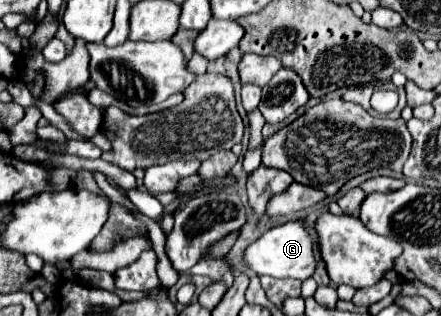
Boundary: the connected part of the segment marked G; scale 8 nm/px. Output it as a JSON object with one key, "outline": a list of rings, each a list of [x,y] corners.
{"outline":[[[287,221],[283,225],[277,225],[269,229],[261,239],[257,239],[253,245],[247,247],[245,251],[247,265],[257,273],[257,275],[269,275],[277,279],[299,279],[305,281],[307,277],[313,275],[317,261],[313,255],[313,237],[307,231],[303,221]]]}

